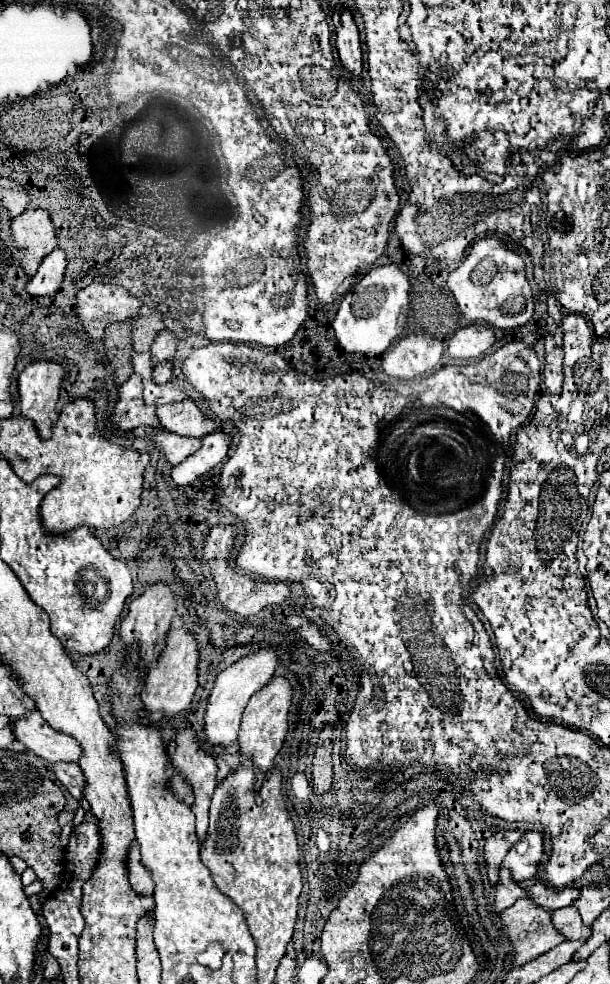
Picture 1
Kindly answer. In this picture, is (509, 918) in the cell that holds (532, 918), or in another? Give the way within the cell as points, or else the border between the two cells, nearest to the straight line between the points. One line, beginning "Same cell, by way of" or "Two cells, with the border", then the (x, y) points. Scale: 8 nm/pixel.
Same cell, by way of (521, 914)

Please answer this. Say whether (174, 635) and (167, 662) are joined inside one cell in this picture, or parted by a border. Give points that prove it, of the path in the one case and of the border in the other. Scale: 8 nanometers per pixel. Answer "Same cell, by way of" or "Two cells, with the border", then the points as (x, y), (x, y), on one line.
Same cell, by way of (174, 651)

